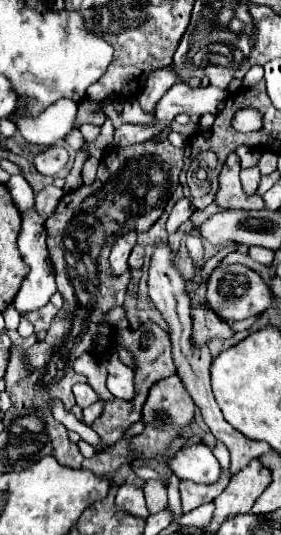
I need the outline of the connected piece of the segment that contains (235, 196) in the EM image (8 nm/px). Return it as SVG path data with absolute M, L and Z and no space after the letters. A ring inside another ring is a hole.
M232 152L218 176L218 192L214 196L214 204L220 210L262 210L264 200L261 196L244 194L239 178L240 171L240 160Z

